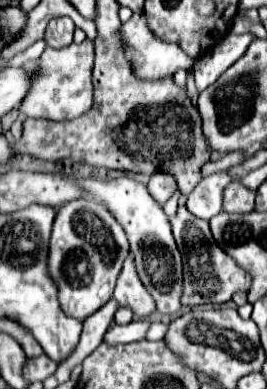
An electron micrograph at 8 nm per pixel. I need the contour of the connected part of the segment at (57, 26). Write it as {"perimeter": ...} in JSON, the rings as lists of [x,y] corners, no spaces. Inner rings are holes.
{"perimeter":[[[64,16],[49,20],[45,28],[45,44],[51,48],[65,48],[73,42],[73,20]]]}

